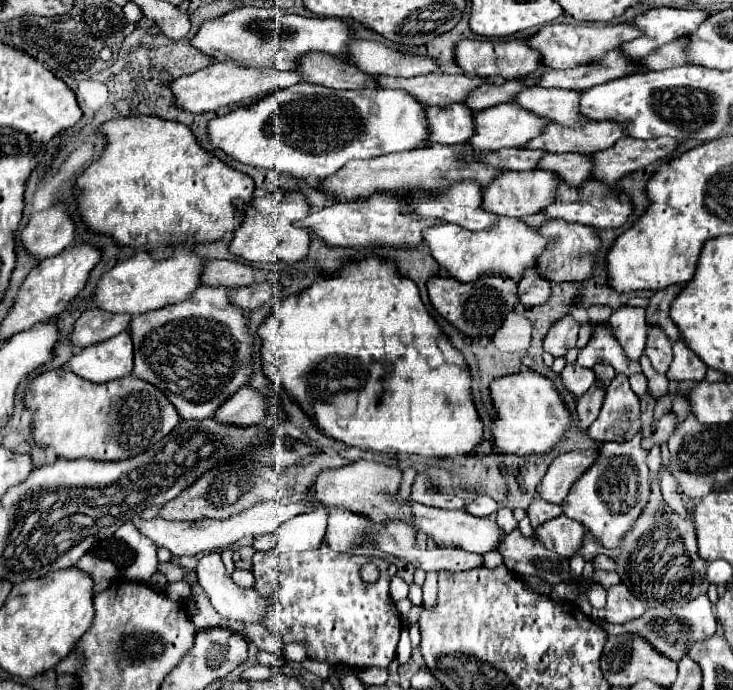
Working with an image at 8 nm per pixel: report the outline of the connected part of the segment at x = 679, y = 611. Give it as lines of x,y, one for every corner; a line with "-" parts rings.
699,596
697,600
691,600
689,604
685,604
685,608
649,608
643,616
639,616
629,624
623,624
621,628
623,632
645,636
659,652
663,652
671,660
681,660
681,656
687,654
693,642
705,640
717,632
717,620
715,620
715,612
711,608
709,598

